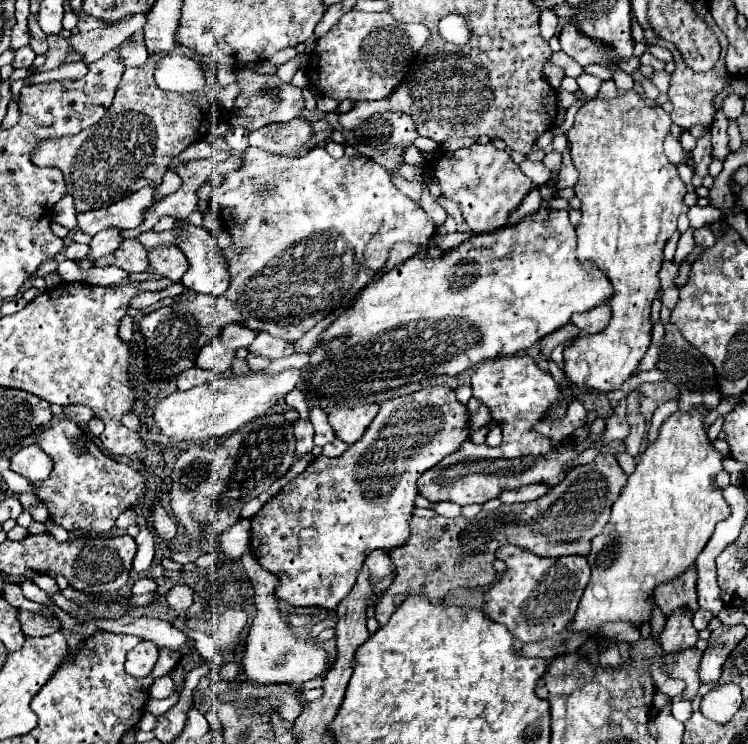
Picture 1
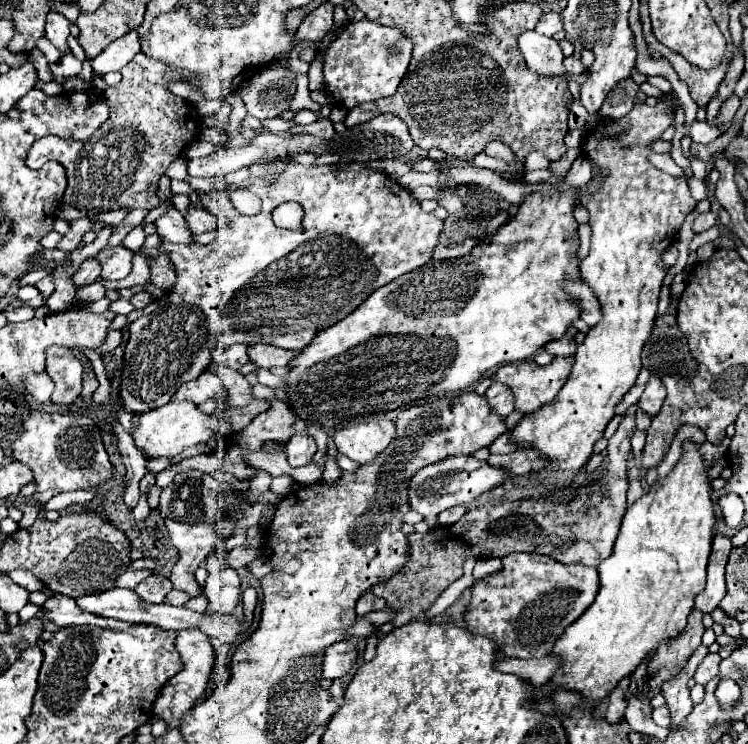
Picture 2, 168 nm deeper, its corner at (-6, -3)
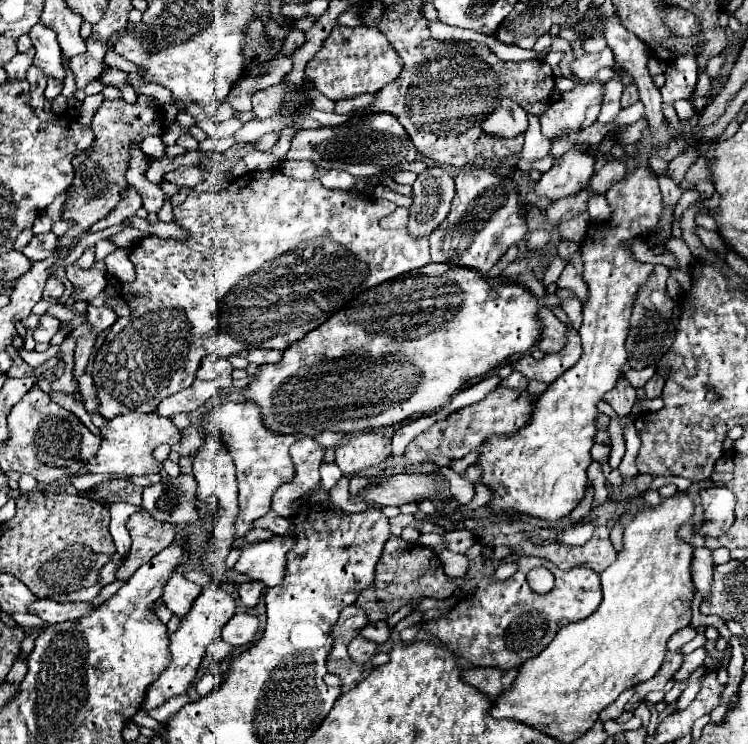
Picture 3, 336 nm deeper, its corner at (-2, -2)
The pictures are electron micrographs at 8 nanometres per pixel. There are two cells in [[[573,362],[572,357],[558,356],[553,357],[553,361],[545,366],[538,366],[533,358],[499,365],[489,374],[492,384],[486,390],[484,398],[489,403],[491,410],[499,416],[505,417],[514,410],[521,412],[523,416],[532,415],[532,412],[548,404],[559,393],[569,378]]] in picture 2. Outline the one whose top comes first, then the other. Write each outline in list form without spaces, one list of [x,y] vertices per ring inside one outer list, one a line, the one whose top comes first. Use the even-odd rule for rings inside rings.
[[[553,357],[553,361],[545,366],[538,366],[533,358],[517,363],[508,363],[496,367],[489,377],[492,382],[505,385],[510,390],[514,399],[514,410],[521,412],[523,416],[532,415],[536,409],[541,408],[544,404],[548,404],[550,400],[555,398],[559,390],[567,382],[574,358],[572,357]]]
[[[492,382],[484,398],[489,403],[491,410],[499,416],[505,417],[514,411],[513,396],[509,388],[503,384]]]

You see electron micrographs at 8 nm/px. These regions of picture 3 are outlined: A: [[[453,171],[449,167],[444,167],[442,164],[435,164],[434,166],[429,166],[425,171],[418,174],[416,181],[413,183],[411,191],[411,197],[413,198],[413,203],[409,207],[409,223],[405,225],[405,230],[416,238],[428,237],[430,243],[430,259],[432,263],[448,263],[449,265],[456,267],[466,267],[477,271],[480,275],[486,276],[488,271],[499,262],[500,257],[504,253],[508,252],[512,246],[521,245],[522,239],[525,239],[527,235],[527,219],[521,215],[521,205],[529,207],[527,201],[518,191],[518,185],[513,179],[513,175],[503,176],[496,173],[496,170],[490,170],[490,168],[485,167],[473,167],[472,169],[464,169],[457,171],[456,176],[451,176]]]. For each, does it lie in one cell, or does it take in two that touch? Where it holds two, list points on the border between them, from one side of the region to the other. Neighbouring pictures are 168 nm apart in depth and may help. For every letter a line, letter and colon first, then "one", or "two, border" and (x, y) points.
A: two, border (454, 177), (455, 194), (448, 213), (429, 237)

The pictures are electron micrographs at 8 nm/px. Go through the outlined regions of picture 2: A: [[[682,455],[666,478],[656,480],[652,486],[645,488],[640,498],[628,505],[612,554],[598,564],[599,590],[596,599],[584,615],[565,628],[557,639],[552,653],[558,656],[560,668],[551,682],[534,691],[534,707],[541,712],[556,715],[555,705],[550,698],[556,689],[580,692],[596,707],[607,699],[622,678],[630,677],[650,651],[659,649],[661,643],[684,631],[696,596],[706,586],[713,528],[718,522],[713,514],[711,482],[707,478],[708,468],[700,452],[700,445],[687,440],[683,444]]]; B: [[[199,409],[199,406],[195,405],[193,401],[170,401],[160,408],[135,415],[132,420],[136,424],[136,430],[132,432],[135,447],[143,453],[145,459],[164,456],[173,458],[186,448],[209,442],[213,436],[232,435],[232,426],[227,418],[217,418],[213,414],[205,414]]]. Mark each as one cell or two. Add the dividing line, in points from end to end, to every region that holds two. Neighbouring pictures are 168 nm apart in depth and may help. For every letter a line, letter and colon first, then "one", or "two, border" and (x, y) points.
A: one
B: one

